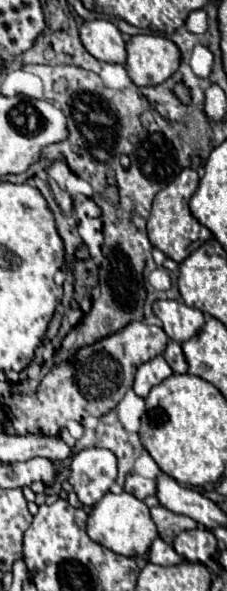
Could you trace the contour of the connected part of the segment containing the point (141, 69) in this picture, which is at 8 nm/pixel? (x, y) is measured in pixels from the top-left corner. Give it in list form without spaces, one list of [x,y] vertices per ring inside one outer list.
[[[138,34],[126,44],[126,70],[136,86],[156,86],[170,78],[180,66],[178,46],[156,34]]]

